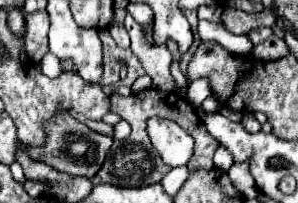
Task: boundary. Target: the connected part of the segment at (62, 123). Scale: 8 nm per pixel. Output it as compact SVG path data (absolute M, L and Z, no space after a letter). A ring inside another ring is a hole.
M62 114L56 116L54 122L50 122L50 126L46 128L48 136L46 136L46 146L44 148L28 148L32 158L38 158L46 164L50 164L52 168L66 172L70 176L84 176L84 178L92 178L104 164L106 154L112 146L112 138L92 132L88 126L76 122L70 114Z

